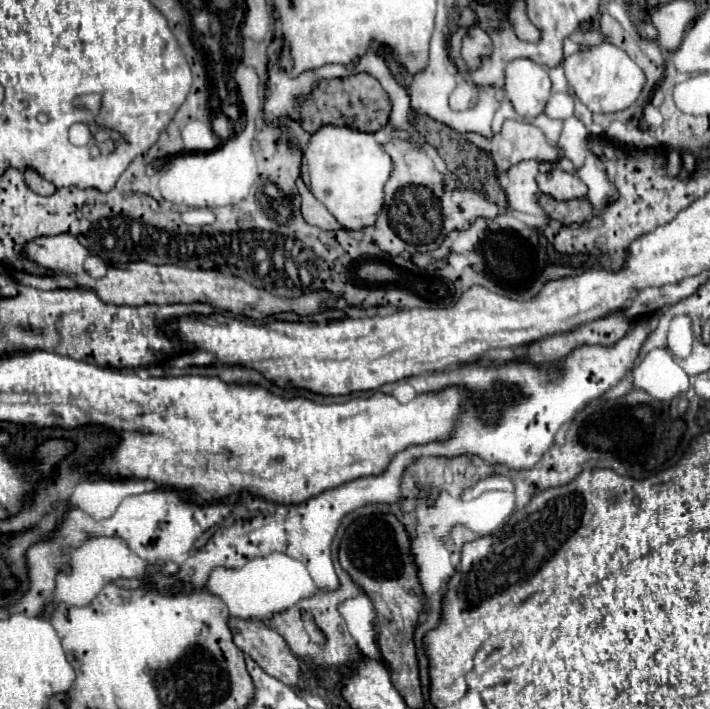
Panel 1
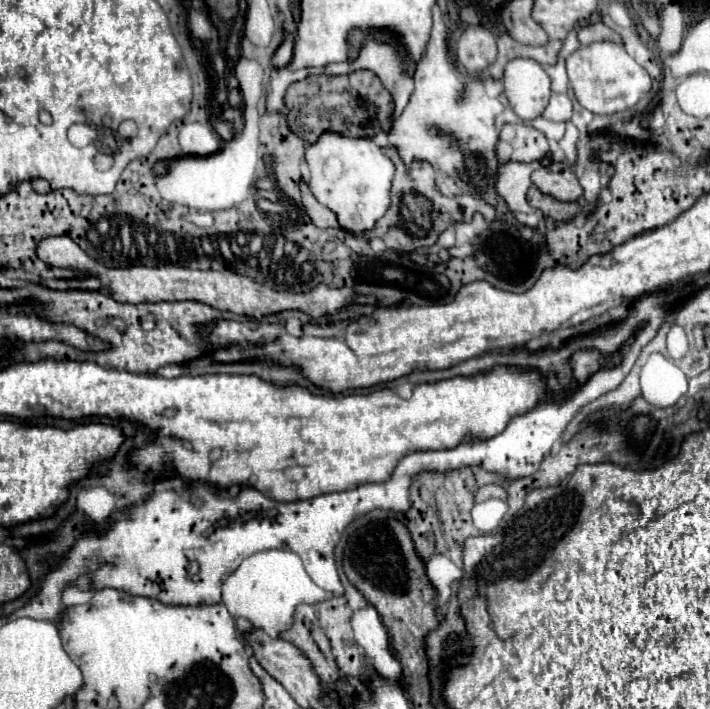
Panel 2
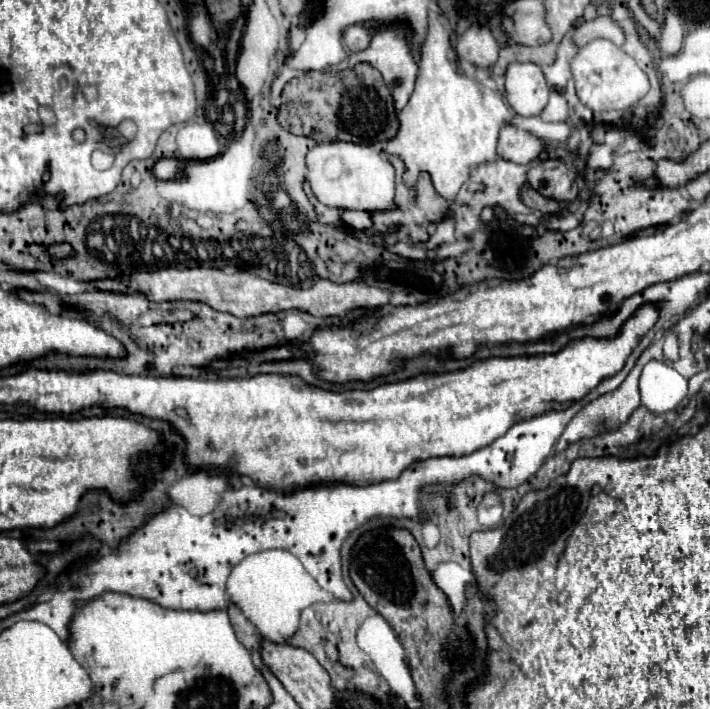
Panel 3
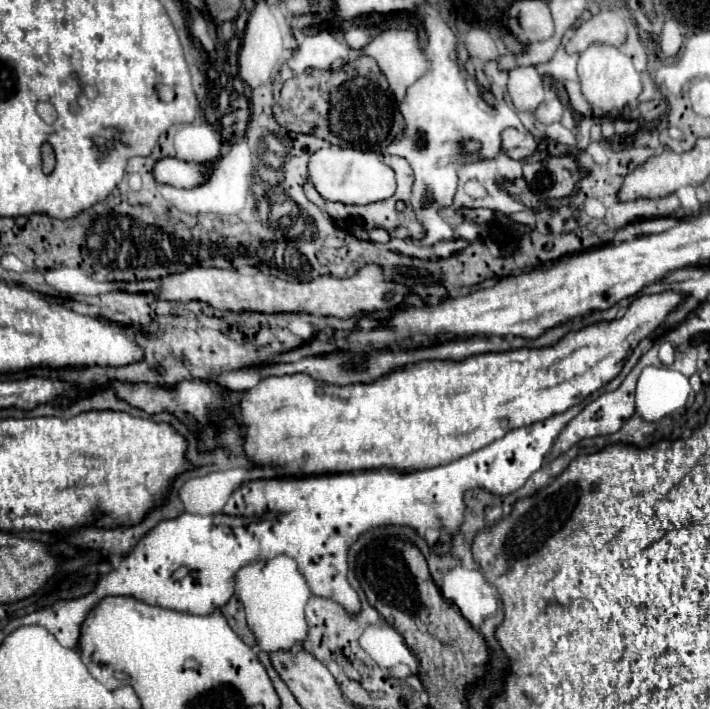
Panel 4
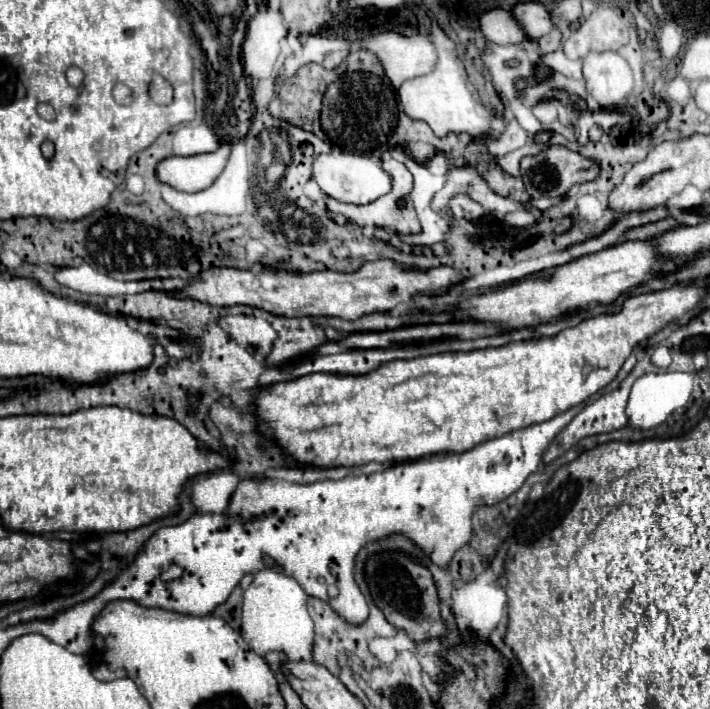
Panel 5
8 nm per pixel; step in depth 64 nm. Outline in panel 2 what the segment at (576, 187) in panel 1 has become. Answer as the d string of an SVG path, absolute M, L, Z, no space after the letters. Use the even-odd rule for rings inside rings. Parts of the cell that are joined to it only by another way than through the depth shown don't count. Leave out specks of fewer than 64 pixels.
M552 162L548 168L538 168L532 174L532 182L542 194L554 196L556 200L562 200L562 202L578 200L584 194L584 188L580 186L578 176L572 172L568 164Z

